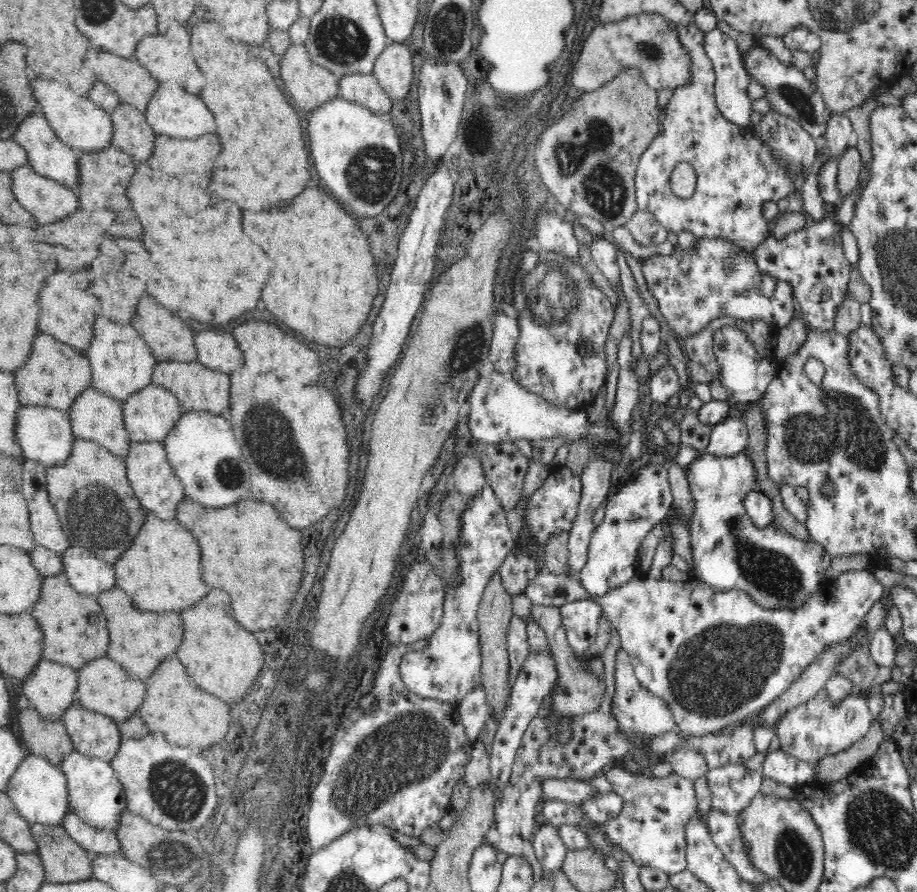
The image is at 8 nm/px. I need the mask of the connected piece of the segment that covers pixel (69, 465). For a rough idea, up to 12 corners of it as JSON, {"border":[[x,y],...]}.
{"border":[[76,439],[46,467],[71,546],[116,563],[149,513],[125,459]]}

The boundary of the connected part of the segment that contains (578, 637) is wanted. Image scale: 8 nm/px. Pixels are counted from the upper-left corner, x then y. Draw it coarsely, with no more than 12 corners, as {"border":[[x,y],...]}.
{"border":[[580,599],[559,606],[574,653],[595,646],[602,607]]}

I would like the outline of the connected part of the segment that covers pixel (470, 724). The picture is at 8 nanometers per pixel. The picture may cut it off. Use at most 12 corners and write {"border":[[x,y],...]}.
{"border":[[483,688],[456,706],[468,740],[476,743],[490,713]]}

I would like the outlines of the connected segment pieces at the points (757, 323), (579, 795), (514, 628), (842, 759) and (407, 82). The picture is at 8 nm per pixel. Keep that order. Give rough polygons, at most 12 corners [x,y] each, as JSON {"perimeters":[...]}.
{"perimeters":[[[737,318],[746,333],[762,358],[775,358],[780,329],[762,320]],[[546,777],[545,799],[576,805],[598,792],[590,781]],[[513,615],[507,630],[512,682],[528,658],[524,619]],[[873,722],[850,748],[814,764],[819,780],[842,780],[874,756],[884,731]],[[388,42],[373,76],[396,102],[414,82],[407,44]]]}

